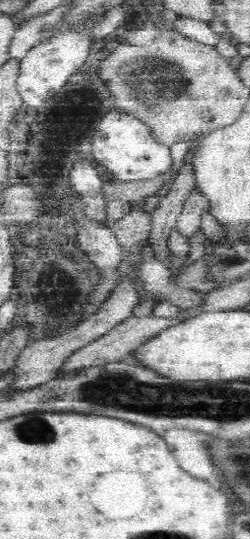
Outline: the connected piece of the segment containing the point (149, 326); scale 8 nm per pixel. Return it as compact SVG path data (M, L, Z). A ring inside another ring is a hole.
M187 311L187 316L184 319L166 319L161 317L151 318L128 318L125 322L122 322L119 326L110 330L108 334L102 336L98 341L92 342L89 346L82 348L82 351L74 353L68 362L64 364L62 368L62 374L64 372L79 371L88 367L102 366L104 364L112 364L116 362L127 362L129 360L130 350L137 348L138 345L144 344L150 337L156 336L160 329L168 328L169 325L178 324L187 318L198 315L198 311L192 313Z

